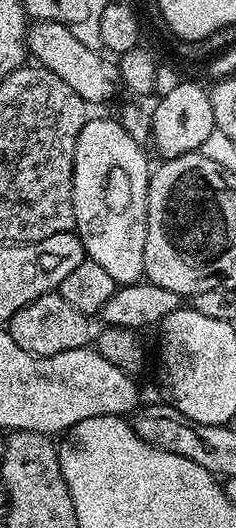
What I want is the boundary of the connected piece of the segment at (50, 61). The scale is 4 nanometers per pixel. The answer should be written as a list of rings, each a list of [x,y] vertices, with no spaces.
[[[44,18],[42,21],[35,21],[30,24],[29,30],[25,36],[25,47],[36,64],[48,67],[61,81],[65,81],[73,89],[73,93],[80,95],[89,105],[95,103],[107,103],[115,94],[120,94],[121,84],[119,82],[119,68],[110,58],[104,57],[99,51],[89,49],[89,45],[81,45],[77,37],[73,37],[70,27],[65,23],[49,21]]]

